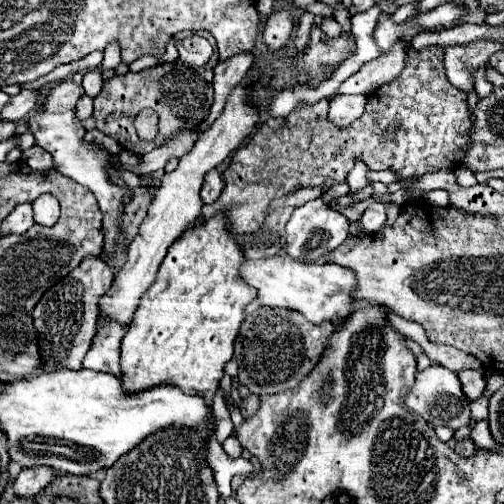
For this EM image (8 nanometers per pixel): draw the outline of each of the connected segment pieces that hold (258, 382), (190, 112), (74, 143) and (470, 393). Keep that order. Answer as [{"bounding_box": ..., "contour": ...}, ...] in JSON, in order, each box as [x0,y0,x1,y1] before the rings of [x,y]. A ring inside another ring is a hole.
[{"bounding_box":[234,306,334,396],"contour":[[[266,306],[258,308],[246,316],[236,338],[234,360],[238,362],[240,382],[258,396],[296,388],[318,366],[334,332],[334,324],[314,326],[296,310]]]},{"bounding_box":[94,62,214,156],"contour":[[[164,62],[158,66],[152,66],[142,72],[128,72],[124,76],[114,76],[110,78],[102,92],[94,98],[94,116],[96,116],[96,128],[108,136],[114,136],[120,146],[126,150],[144,156],[170,132],[176,132],[178,128],[194,128],[202,116],[210,110],[210,100],[214,98],[212,90],[212,66],[206,64],[202,68],[188,68],[182,62]],[[142,108],[152,108],[158,112],[160,122],[158,122],[158,136],[152,142],[140,140],[134,128],[134,118]]]},{"bounding_box":[28,82,126,258],"contour":[[[74,82],[56,84],[46,98],[46,110],[32,116],[28,124],[30,124],[30,132],[36,138],[36,144],[42,146],[46,152],[50,152],[54,156],[56,170],[64,176],[70,176],[78,184],[88,186],[90,192],[96,196],[100,210],[104,214],[104,220],[102,220],[102,234],[104,234],[102,256],[112,258],[118,252],[118,248],[122,248],[122,244],[124,244],[124,232],[120,228],[122,228],[126,192],[120,184],[114,184],[112,176],[108,174],[108,168],[112,164],[112,154],[108,150],[100,148],[98,144],[84,140],[86,130],[74,116],[76,104],[78,104],[82,94],[84,94],[84,88],[74,84]]]},{"bounding_box":[458,370,486,400],"contour":[[[462,370],[462,372],[458,372],[458,378],[462,382],[462,390],[466,390],[466,396],[470,400],[476,400],[478,396],[482,396],[482,392],[486,388],[484,372],[480,372],[480,370]]]}]

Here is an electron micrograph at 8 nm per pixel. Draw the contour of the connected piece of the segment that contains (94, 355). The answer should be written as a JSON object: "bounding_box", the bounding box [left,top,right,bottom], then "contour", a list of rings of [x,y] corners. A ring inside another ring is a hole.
{"bounding_box":[84,318,126,372],"contour":[[[100,318],[94,344],[84,358],[84,368],[100,372],[120,372],[120,342],[124,334],[126,328],[122,328],[122,324]]]}

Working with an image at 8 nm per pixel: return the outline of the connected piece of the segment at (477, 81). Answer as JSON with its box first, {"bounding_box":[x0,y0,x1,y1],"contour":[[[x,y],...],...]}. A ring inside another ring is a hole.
{"bounding_box":[474,67,493,99],"contour":[[[480,67],[474,73],[474,89],[476,90],[479,99],[488,96],[493,89],[492,84],[485,78],[485,71],[486,67]]]}

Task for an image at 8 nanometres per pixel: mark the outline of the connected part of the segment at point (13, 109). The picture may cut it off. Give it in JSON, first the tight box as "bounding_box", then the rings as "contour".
{"bounding_box":[2,88,40,122],"contour":[[[24,88],[18,96],[12,98],[10,106],[2,114],[2,120],[16,120],[16,122],[22,120],[24,116],[28,116],[34,110],[38,98],[40,98],[40,92],[38,90],[26,90]]]}

